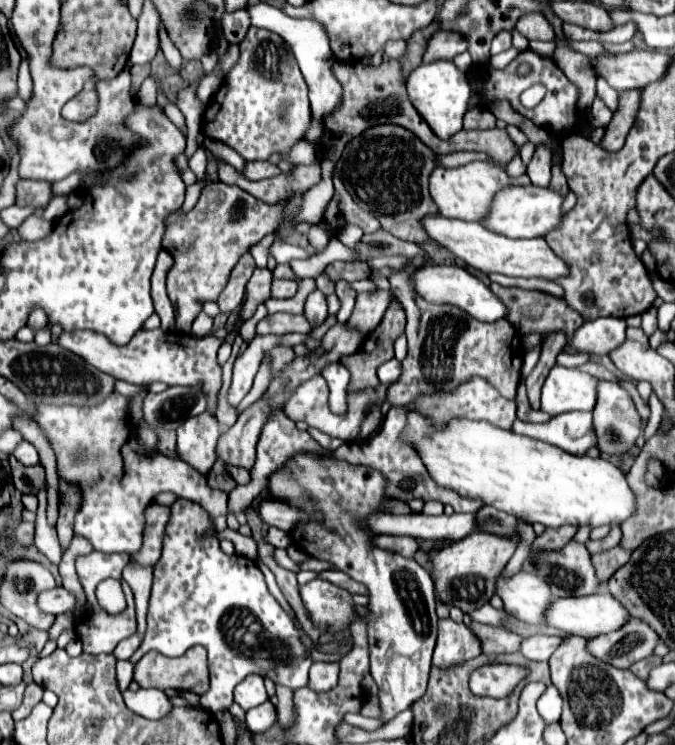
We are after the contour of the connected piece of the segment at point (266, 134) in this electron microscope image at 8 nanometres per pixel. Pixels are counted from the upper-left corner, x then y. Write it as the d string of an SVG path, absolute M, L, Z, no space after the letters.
M248 31L240 43L240 59L236 67L224 77L220 89L210 97L204 115L202 115L202 133L214 141L222 141L236 149L246 161L268 159L272 153L288 155L290 149L304 139L310 127L310 107L308 107L308 89L298 69L298 63L292 55L292 49L280 39L280 35L270 31Z

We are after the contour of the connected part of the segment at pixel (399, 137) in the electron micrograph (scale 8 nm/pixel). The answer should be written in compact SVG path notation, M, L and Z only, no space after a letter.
M380 125L360 133L344 147L344 155L340 155L340 163L336 163L336 171L352 199L364 211L372 213L380 221L382 229L398 239L422 243L430 239L420 227L420 219L426 213L438 213L428 193L428 171L436 167L434 159L434 151L412 135L412 131L396 125Z

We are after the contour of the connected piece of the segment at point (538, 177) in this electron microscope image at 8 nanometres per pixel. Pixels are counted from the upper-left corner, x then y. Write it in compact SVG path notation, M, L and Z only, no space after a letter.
M536 145L536 151L528 163L528 177L536 187L548 187L550 183L550 159L552 151L546 145Z

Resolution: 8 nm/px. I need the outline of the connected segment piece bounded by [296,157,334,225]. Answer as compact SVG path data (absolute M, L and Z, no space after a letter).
M328 157L322 159L322 181L304 193L302 211L300 211L300 217L296 217L298 223L312 221L316 225L322 219L322 215L326 211L326 205L330 203L330 199L334 195L332 169L334 169L332 159L328 159Z

